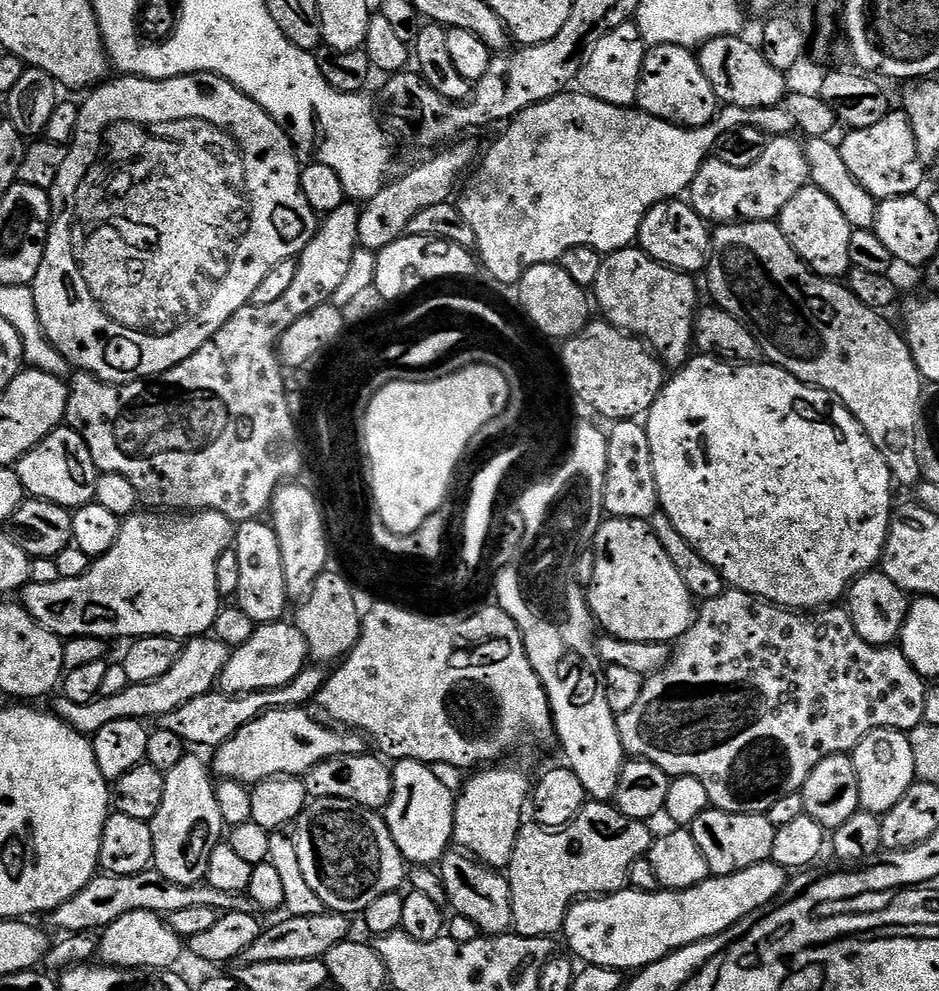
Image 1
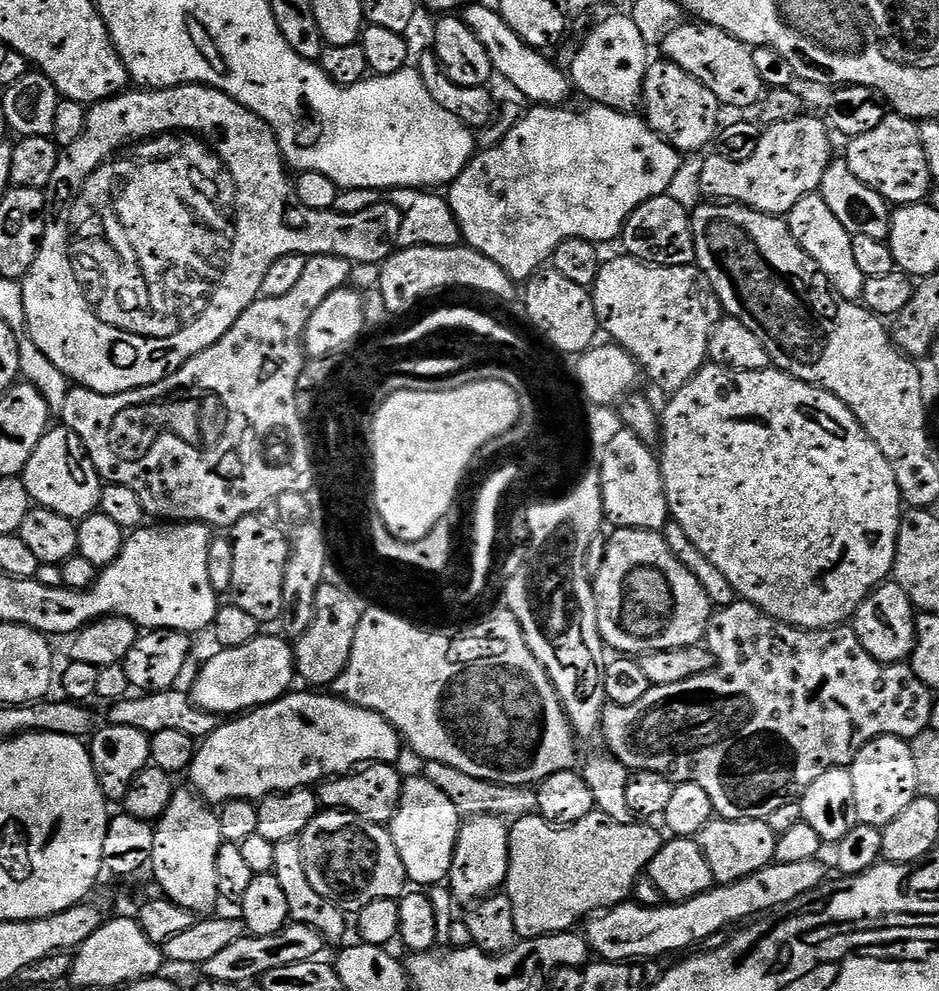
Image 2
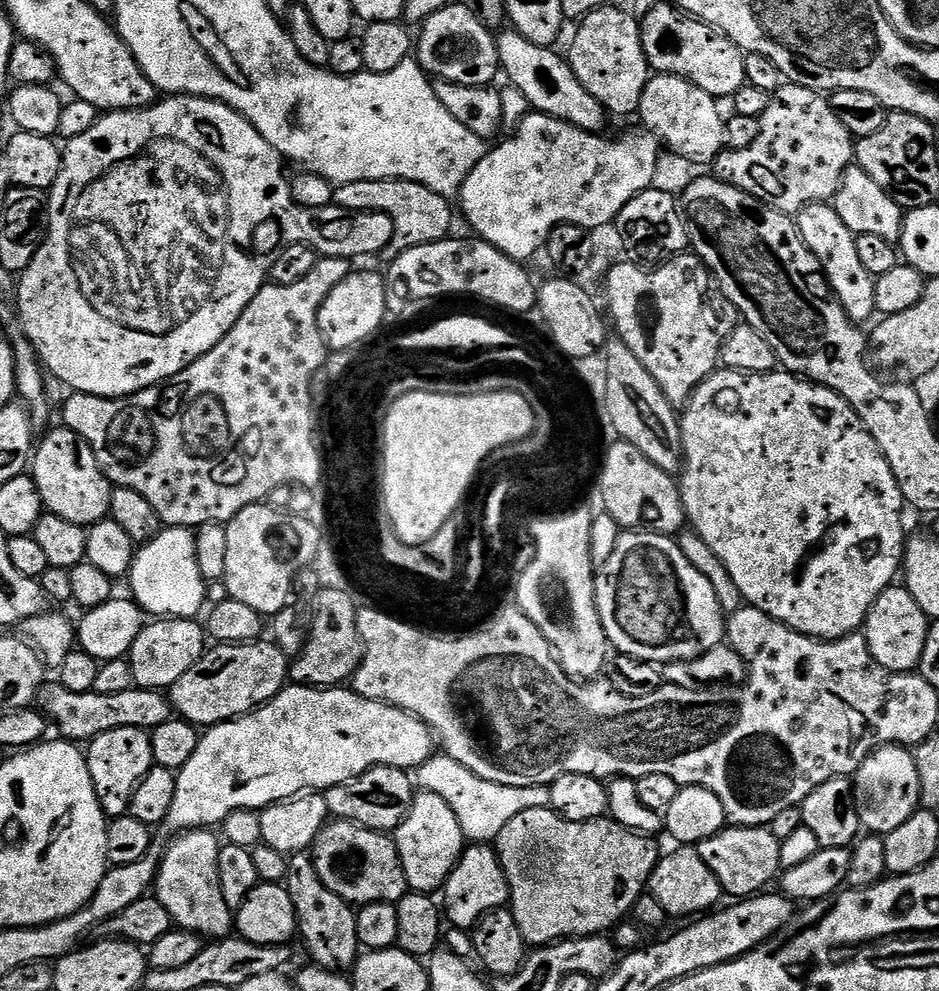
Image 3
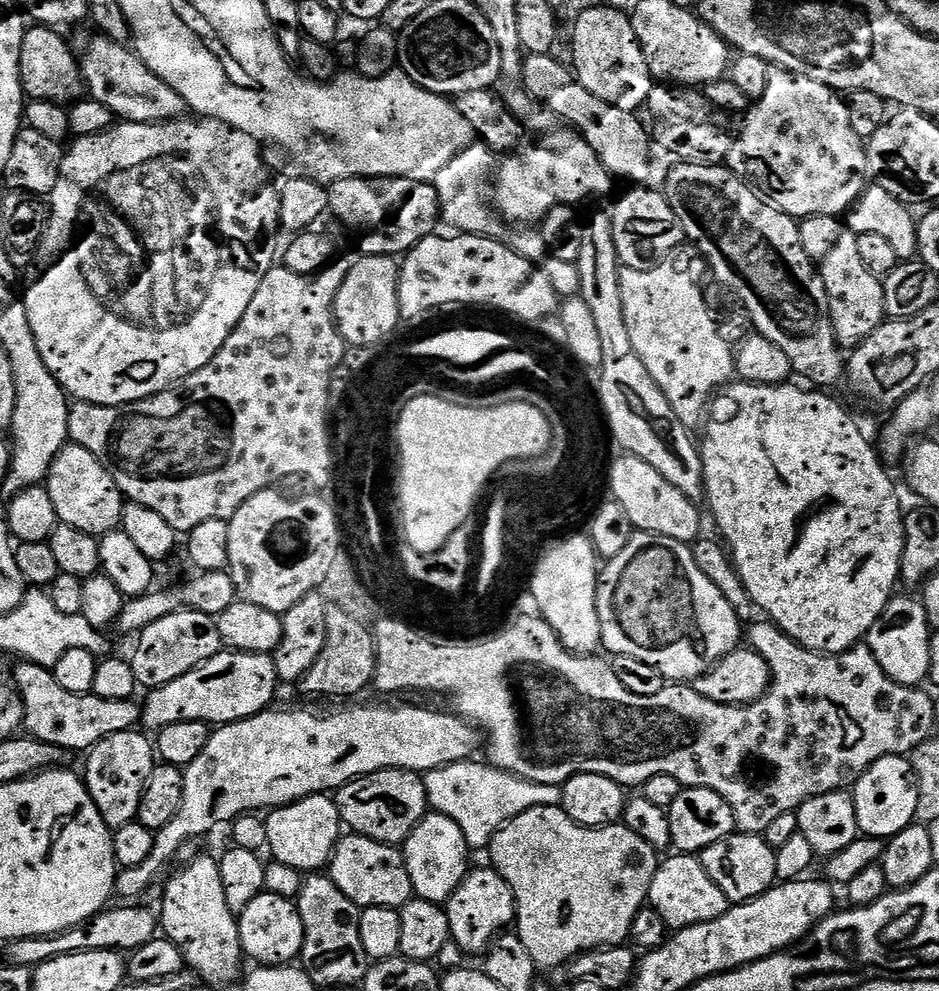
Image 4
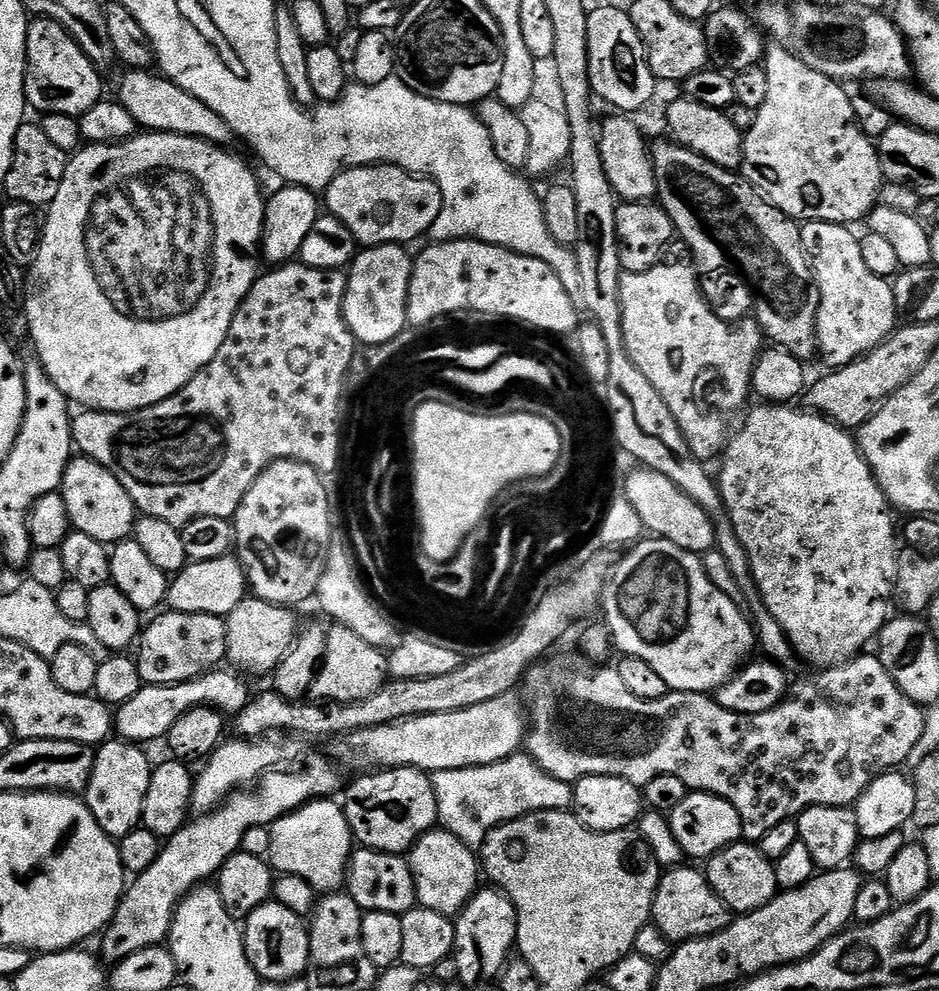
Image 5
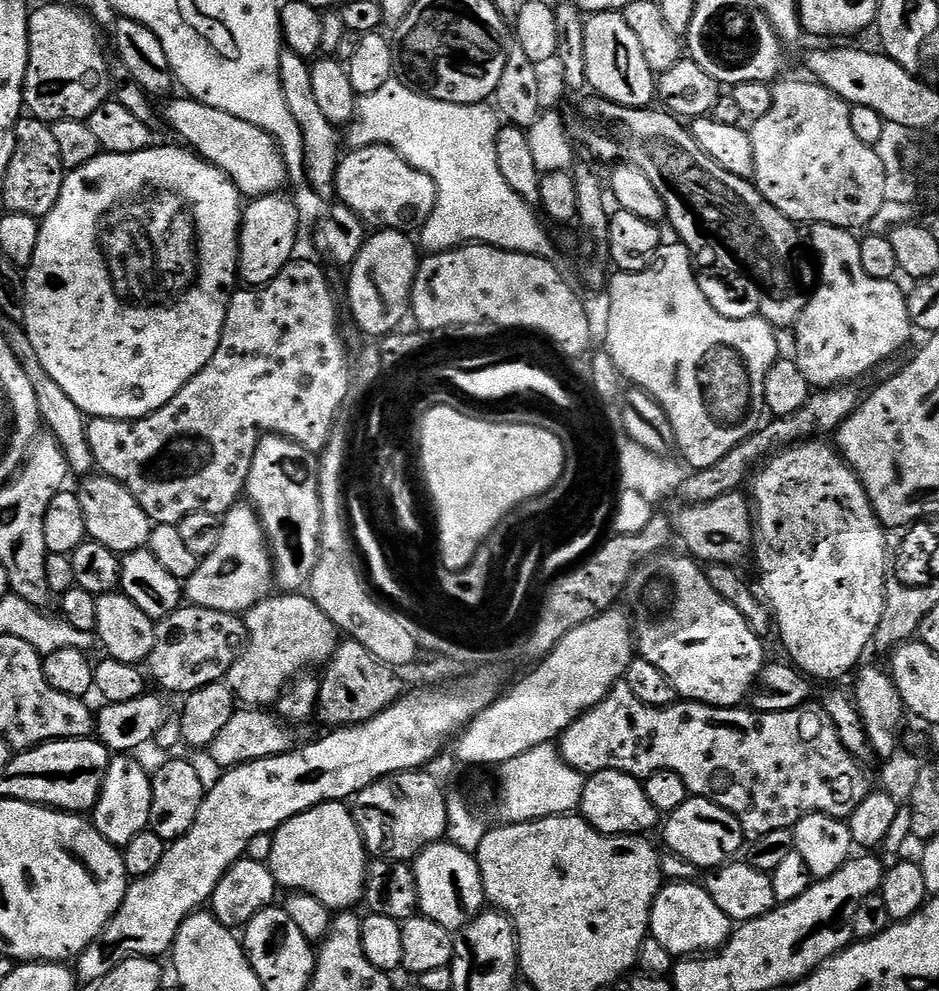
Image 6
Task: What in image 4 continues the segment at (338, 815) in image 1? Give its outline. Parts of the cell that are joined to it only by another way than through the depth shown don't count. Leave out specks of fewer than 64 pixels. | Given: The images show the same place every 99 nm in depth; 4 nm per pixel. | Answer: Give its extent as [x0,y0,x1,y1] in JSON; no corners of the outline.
[326,834,414,910]

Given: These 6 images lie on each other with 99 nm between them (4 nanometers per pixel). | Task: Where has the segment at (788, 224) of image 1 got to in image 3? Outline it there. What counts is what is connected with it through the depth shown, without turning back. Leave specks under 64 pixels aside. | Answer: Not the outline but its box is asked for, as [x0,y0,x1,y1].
[795,203,877,322]

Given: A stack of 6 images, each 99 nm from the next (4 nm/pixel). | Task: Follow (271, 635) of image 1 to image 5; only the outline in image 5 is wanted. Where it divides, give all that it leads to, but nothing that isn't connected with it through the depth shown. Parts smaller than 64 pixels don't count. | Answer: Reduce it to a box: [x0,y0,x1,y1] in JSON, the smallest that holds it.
[114,670,250,746]

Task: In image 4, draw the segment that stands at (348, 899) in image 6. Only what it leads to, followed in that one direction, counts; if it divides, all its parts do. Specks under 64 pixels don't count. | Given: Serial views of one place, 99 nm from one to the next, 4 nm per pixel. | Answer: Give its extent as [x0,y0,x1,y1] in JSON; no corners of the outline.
[264,794,342,874]

